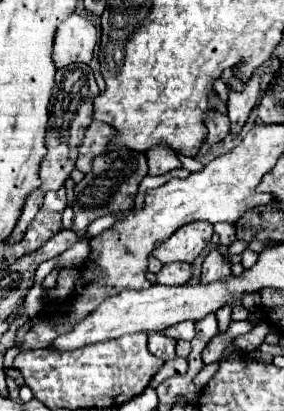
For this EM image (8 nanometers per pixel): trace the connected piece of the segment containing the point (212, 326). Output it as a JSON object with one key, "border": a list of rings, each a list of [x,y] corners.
{"border":[[[208,314],[206,318],[198,320],[198,322],[196,322],[196,332],[202,334],[202,338],[204,338],[206,342],[210,342],[210,340],[218,334],[218,322],[216,322],[214,314]]]}

